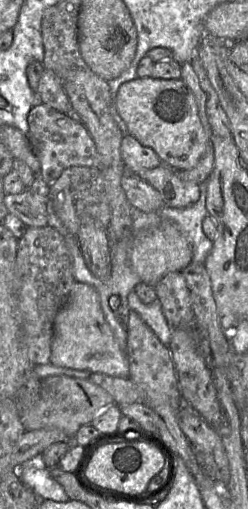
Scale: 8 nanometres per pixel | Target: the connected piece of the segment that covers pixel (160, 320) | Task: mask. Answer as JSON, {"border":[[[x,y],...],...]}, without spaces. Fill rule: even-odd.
{"border":[[[132,290],[127,296],[127,301],[130,310],[137,312],[157,338],[168,345],[171,341],[172,330],[167,324],[159,299],[156,298],[152,303],[144,304]]]}

